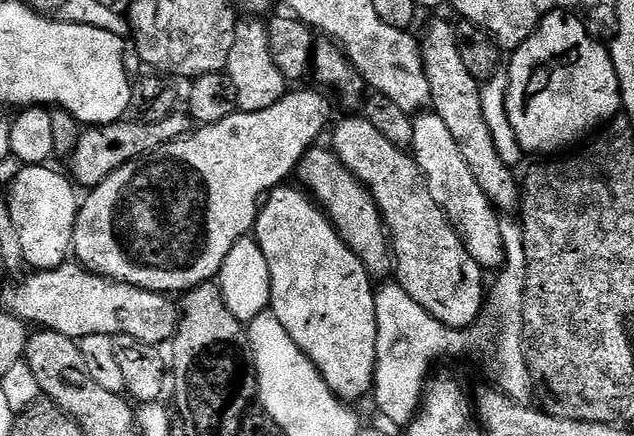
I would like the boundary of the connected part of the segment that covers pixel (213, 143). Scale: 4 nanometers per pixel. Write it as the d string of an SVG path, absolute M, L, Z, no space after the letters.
M311 88L300 89L297 93L285 92L284 98L278 103L274 103L274 107L266 107L266 111L254 111L253 113L233 111L229 117L222 119L218 123L197 128L189 133L187 137L181 137L179 141L172 141L169 145L164 145L153 153L149 153L147 157L139 157L136 161L118 167L118 171L111 173L103 183L91 190L87 194L88 198L85 199L84 197L82 204L79 206L76 226L73 229L71 248L75 260L84 268L90 270L91 273L96 273L100 277L107 277L109 281L117 281L123 285L133 285L139 289L149 289L152 293L161 295L176 295L172 293L183 295L194 287L209 284L213 279L218 278L220 268L226 260L226 255L230 254L230 249L238 243L240 237L249 236L253 232L256 214L261 208L266 195L271 193L273 189L285 184L291 178L288 176L291 173L293 176L299 170L300 161L304 154L319 142L316 140L323 135L324 128L326 128L326 133L330 122L333 120L332 105L323 97L325 94L319 88Z

